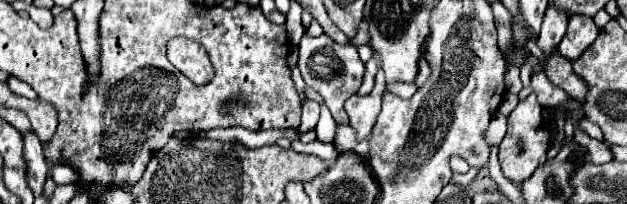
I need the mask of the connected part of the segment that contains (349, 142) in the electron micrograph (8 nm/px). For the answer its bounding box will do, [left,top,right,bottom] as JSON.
[334,125,368,155]

